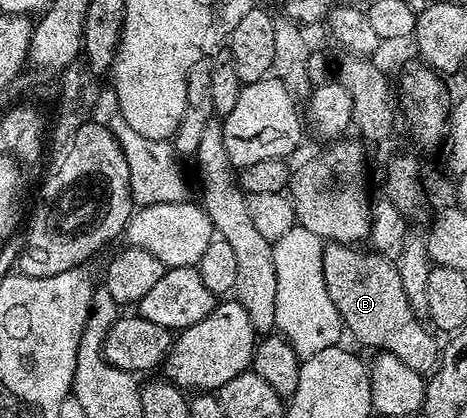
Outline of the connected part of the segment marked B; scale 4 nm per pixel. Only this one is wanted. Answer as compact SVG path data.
M325 243L323 281L327 281L327 292L341 314L344 330L348 334L350 331L363 346L374 347L374 352L386 351L399 357L403 365L411 365L411 369L432 372L439 362L438 336L408 304L396 262L375 250L363 248L351 243Z

